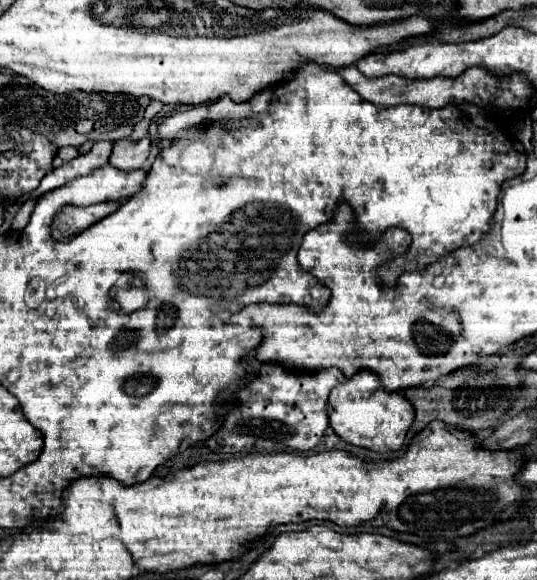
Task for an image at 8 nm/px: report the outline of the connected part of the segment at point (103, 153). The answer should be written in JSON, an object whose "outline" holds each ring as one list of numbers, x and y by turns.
{"outline":[[100,140,100,142,96,142,92,146,92,150,88,154,82,154,82,156,74,158,72,162,68,162,68,164,64,164,60,168,54,168,52,172,48,172,44,176,44,180,30,194,30,198,40,198,46,192,52,192,52,190,56,190,56,188,80,178,80,176,88,176,94,170,102,168,108,162,110,154,112,154,112,146,114,146,112,140]]}

